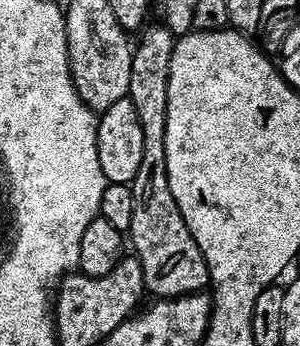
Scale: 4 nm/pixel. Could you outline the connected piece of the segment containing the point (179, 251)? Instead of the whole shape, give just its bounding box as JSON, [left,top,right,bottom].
[126,23,209,297]

